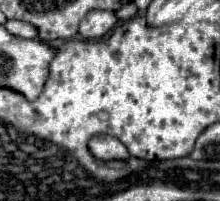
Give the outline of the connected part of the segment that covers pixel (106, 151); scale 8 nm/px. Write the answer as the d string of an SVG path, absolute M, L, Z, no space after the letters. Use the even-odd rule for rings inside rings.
M98 134L90 140L88 144L90 152L100 158L100 160L128 160L130 154L126 150L126 146L118 140L118 138L112 138L112 136L106 136L106 134Z

